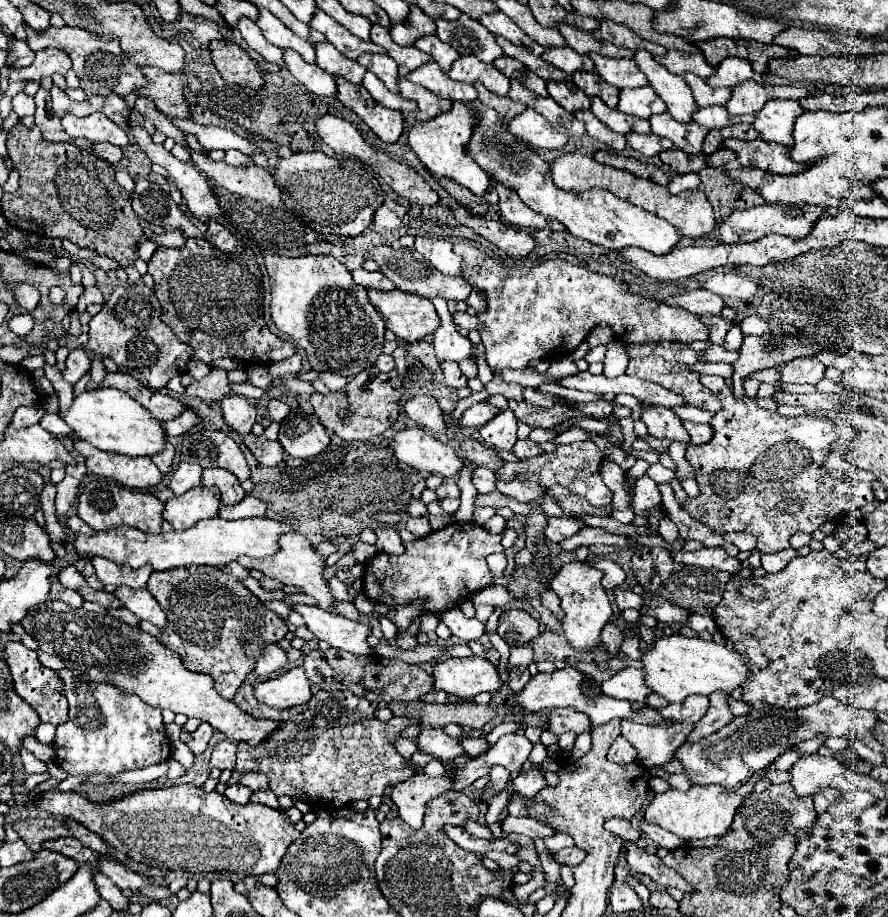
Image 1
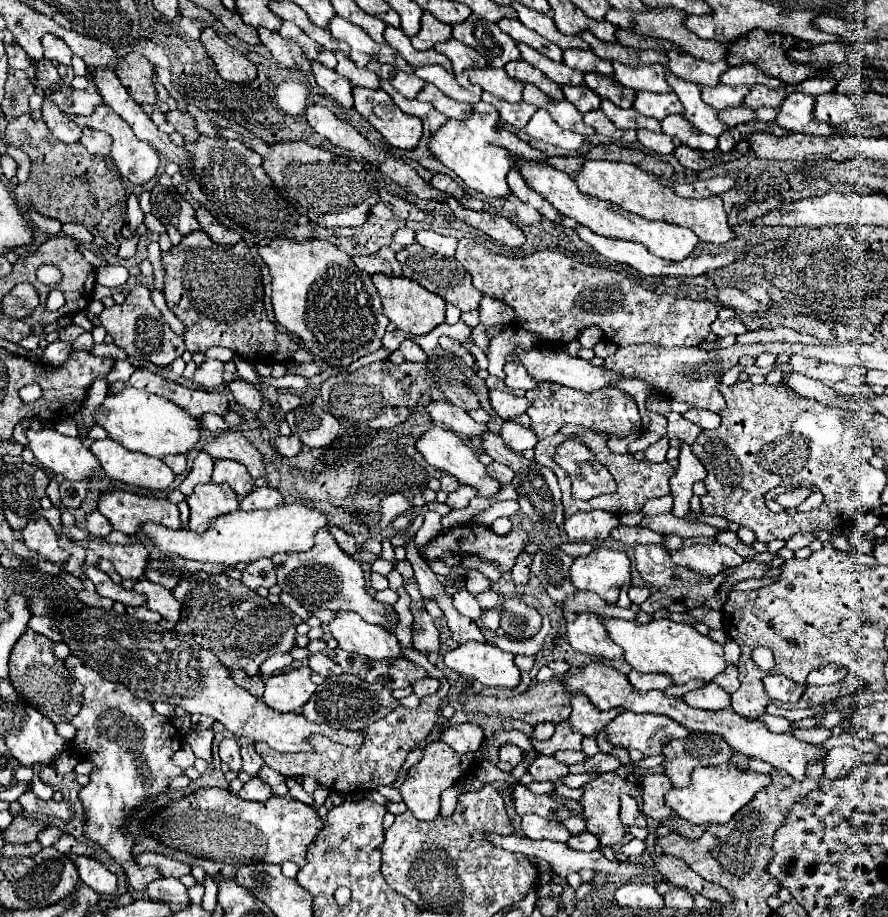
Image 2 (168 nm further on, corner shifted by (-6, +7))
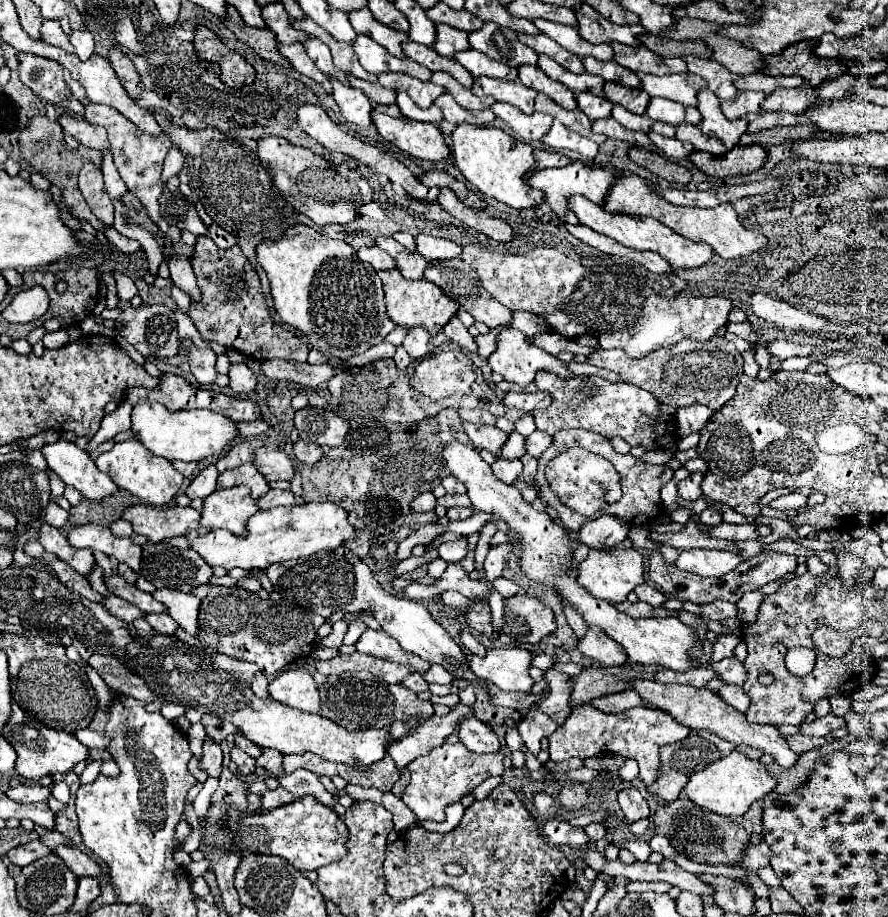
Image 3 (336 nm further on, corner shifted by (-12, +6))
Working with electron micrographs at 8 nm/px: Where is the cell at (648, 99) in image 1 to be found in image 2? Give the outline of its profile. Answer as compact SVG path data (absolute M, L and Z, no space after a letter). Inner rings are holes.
M637 92L633 108L643 116L651 116L655 120L663 120L669 114L683 114L683 106L675 92Z

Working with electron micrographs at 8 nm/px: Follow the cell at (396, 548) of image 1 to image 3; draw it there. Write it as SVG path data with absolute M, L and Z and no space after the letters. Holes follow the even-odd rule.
M465 631L465 633L461 635L461 645L463 645L467 651L471 651L473 655L479 655L479 657L483 657L483 655L487 653L485 645L483 645L477 637L473 637L469 631Z

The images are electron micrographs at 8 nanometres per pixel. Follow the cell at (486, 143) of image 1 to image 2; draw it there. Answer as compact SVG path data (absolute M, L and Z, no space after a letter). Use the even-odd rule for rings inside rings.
M519 158L519 160L515 160L515 170L521 172L523 180L529 184L529 188L533 188L539 196L543 196L549 204L553 204L563 216L569 216L569 218L577 220L581 226L587 226L591 232L595 232L599 236L641 242L641 244L647 246L649 252L653 252L655 256L665 258L665 260L683 260L683 258L687 258L693 252L693 248L697 246L697 242L699 242L695 232L689 230L689 228L669 224L669 222L663 222L663 220L647 220L647 218L631 214L631 212L627 212L627 210L623 210L617 204L611 204L607 200L595 200L595 196L581 194L577 190L575 180L569 174L549 166L547 162Z

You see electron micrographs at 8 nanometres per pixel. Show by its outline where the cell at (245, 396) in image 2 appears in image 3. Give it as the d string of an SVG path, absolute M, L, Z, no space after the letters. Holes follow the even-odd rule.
M231 363L229 367L229 389L235 393L251 393L255 389L255 375L245 363Z

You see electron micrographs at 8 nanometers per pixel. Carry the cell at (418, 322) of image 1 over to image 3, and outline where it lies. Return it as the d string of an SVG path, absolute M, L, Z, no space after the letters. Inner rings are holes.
M389 269L389 271L377 271L379 279L383 281L383 291L385 291L385 303L387 303L387 315L389 319L395 321L395 325L399 327L415 327L415 325L423 325L431 335L439 333L445 323L457 313L459 305L457 301L449 299L437 285L421 279L421 281L413 281L413 279L405 279L399 269Z

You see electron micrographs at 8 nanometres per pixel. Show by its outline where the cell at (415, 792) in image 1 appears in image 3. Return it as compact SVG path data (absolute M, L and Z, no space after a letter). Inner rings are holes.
M445 743L437 749L433 749L429 755L423 755L423 757L417 757L415 761L411 761L407 769L411 773L411 781L405 787L401 799L421 821L423 819L445 821L447 805L461 801L461 797L469 795L487 777L501 777L505 771L503 753L471 753L463 743L457 743L457 745Z

